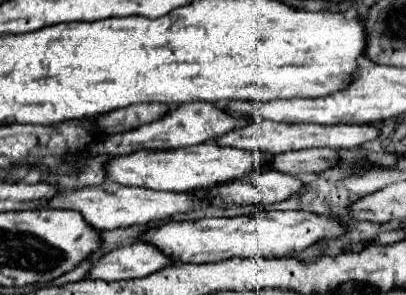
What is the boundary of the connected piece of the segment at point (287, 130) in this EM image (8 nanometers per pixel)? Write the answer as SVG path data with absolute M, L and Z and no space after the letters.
M260 120L252 122L244 128L236 128L232 132L226 132L218 136L214 142L220 146L230 146L230 148L246 148L250 152L268 152L268 156L288 152L288 150L302 150L302 148L316 148L316 146L326 146L332 150L340 148L354 148L364 144L366 140L372 140L378 136L378 130L374 126L350 126L350 124L288 124L288 122L270 122L270 120Z

